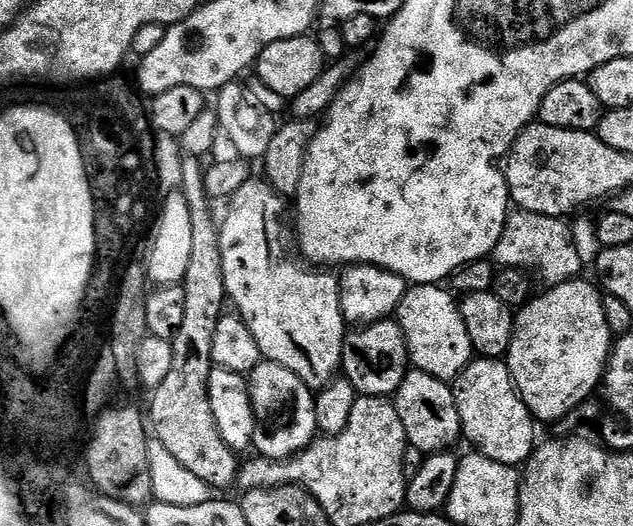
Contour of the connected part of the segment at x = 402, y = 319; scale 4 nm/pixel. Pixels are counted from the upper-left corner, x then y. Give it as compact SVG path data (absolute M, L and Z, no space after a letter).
M415 285L409 286L403 293L398 304L396 320L400 325L406 339L407 358L413 368L424 371L441 381L453 382L470 365L474 359L475 347L471 343L471 336L467 333L464 325L461 306L457 298L443 286L437 285Z

